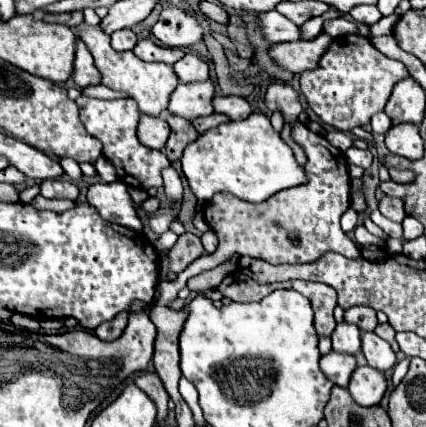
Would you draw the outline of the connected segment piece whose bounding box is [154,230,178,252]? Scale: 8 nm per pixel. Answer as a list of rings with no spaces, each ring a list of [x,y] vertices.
[[[168,230],[168,232],[164,232],[164,234],[160,236],[160,240],[158,240],[154,246],[156,246],[158,252],[162,252],[164,248],[172,248],[172,246],[176,244],[176,240],[178,240],[178,234],[174,234],[172,230]]]

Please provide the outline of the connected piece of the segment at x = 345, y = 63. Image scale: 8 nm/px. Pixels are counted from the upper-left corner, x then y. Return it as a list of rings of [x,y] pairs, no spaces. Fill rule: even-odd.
[[[350,34],[332,40],[316,70],[300,74],[300,90],[306,96],[310,108],[324,124],[348,132],[356,126],[366,126],[372,114],[384,110],[394,84],[404,78],[408,78],[408,70],[402,62],[376,52],[368,38]],[[352,66],[358,70],[354,70]],[[352,72],[358,72],[358,76],[354,74],[352,78]]]

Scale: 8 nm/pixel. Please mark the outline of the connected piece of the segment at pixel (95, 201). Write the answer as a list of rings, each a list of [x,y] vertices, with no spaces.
[[[122,182],[92,184],[88,188],[88,200],[104,220],[128,226],[130,230],[142,230],[142,220],[136,212],[136,204],[132,202]]]

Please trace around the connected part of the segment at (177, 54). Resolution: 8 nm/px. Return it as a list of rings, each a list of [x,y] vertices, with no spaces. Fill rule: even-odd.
[[[140,40],[132,52],[144,62],[164,62],[164,64],[174,64],[186,54],[182,48],[158,46],[152,40]]]

